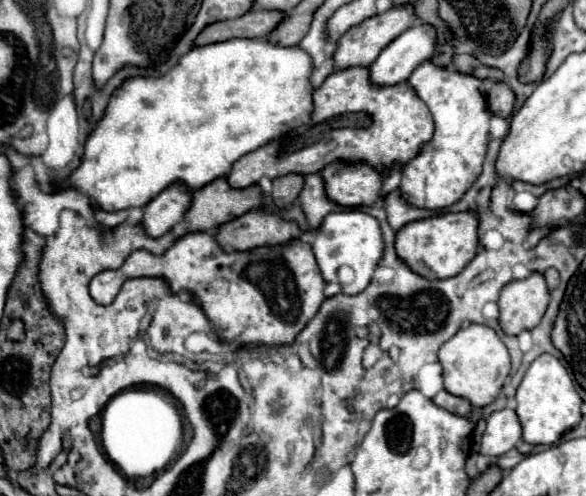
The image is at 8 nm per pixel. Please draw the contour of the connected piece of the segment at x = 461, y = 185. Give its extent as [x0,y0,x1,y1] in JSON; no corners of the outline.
[401,61,491,209]

